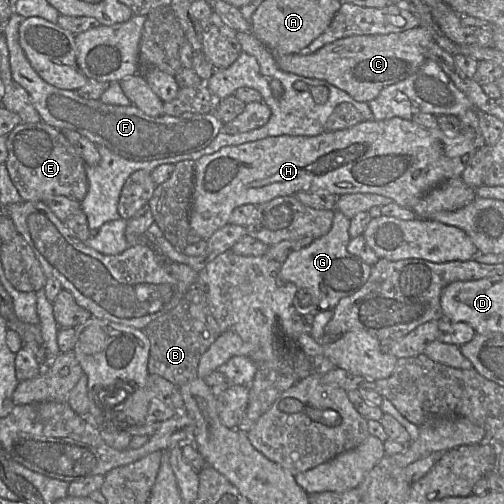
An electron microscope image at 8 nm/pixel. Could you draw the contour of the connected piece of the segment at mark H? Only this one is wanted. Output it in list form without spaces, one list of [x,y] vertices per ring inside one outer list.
[[[399,117],[365,120],[350,128],[325,131],[316,136],[281,135],[226,146],[195,161],[190,226],[201,239],[208,240],[229,223],[233,210],[238,206],[257,206],[299,191],[338,197],[344,194],[373,193],[389,197],[398,205],[413,210],[413,205],[431,189],[449,179],[461,177],[476,150],[473,142],[462,132],[447,133],[440,128],[427,129],[412,120]]]

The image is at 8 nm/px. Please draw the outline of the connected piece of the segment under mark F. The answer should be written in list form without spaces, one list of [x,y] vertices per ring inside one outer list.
[[[12,13],[4,27],[4,35],[9,51],[9,63],[12,78],[29,94],[30,100],[39,113],[41,120],[58,130],[74,130],[85,136],[96,145],[102,145],[115,154],[135,162],[146,162],[164,159],[164,163],[176,164],[183,160],[190,160],[190,156],[207,147],[221,131],[224,123],[216,113],[184,113],[180,116],[149,116],[134,105],[119,106],[105,104],[99,99],[87,99],[80,96],[77,90],[60,89],[48,84],[29,63],[23,49],[19,44],[19,27],[25,17],[20,14]]]

